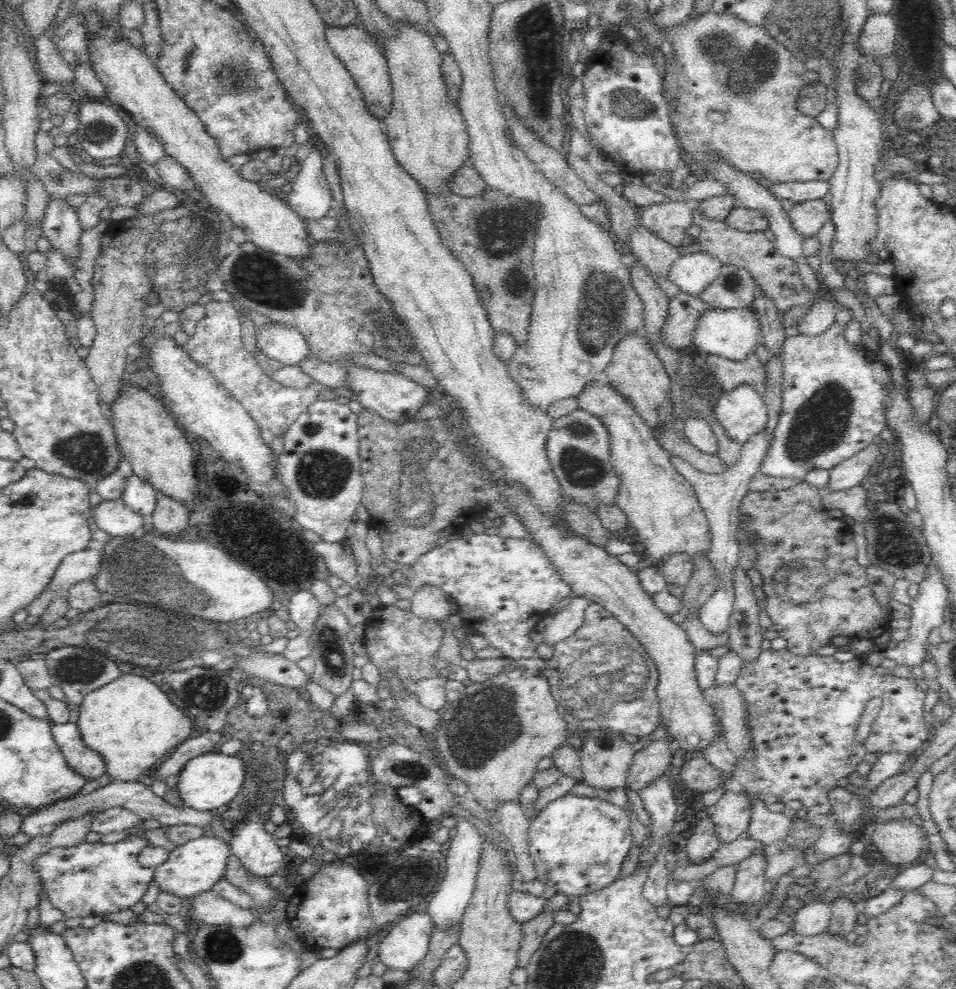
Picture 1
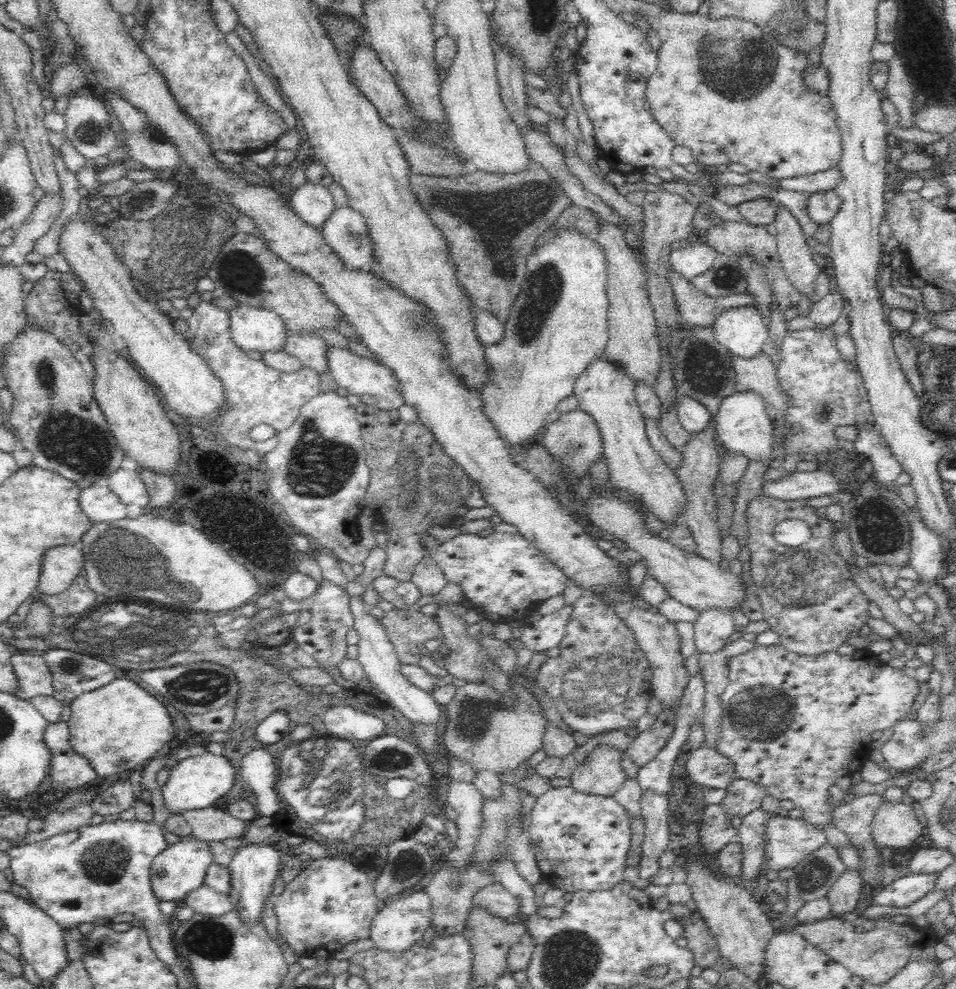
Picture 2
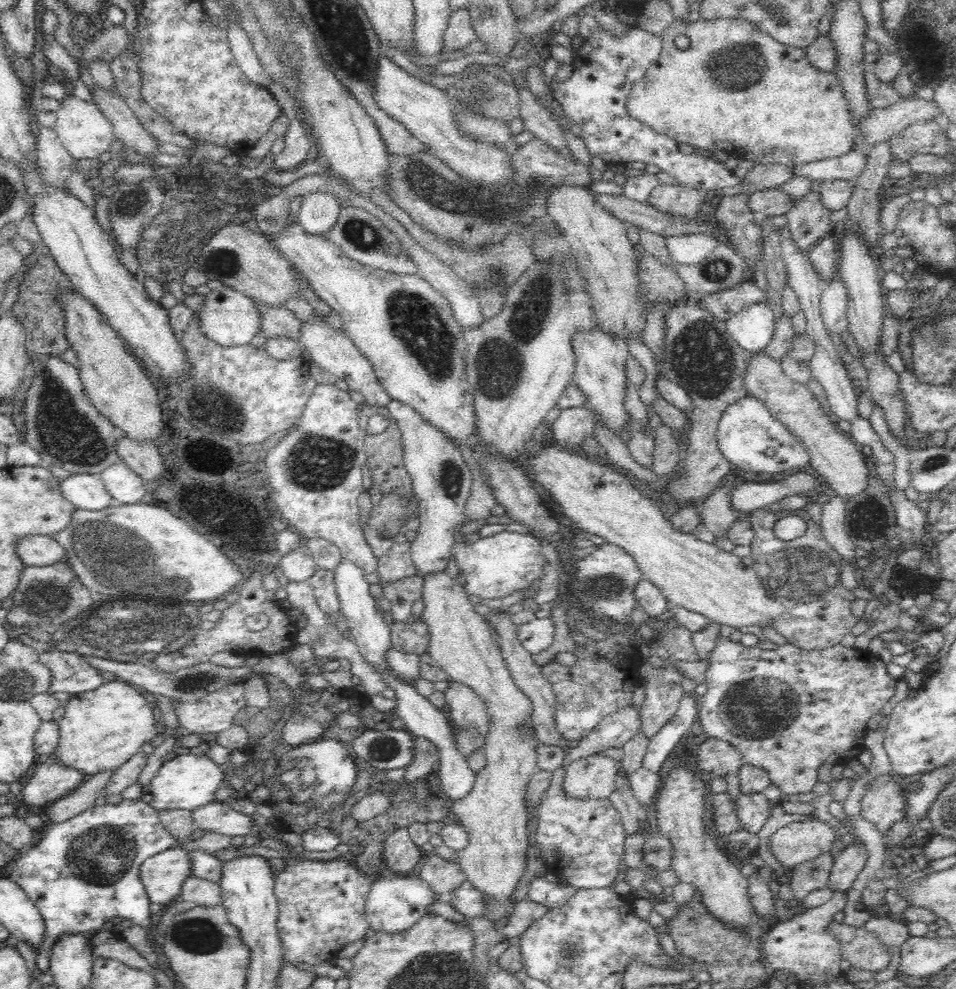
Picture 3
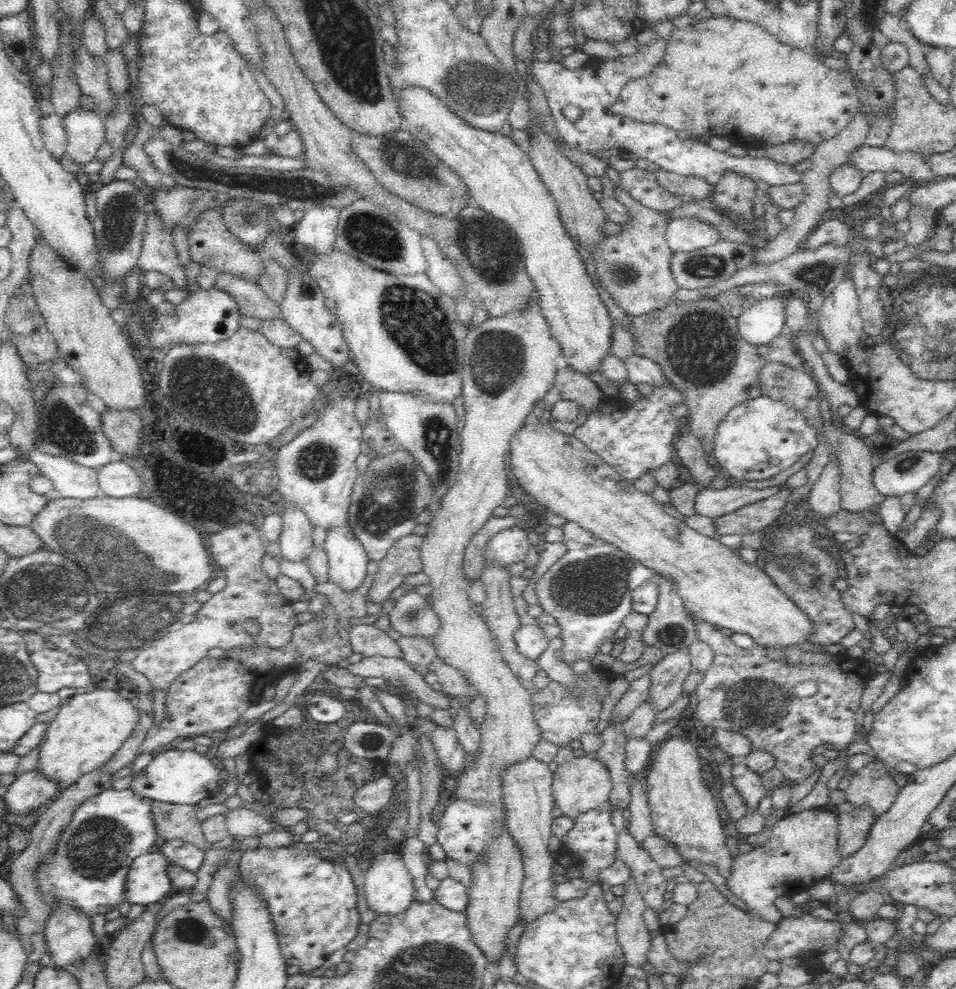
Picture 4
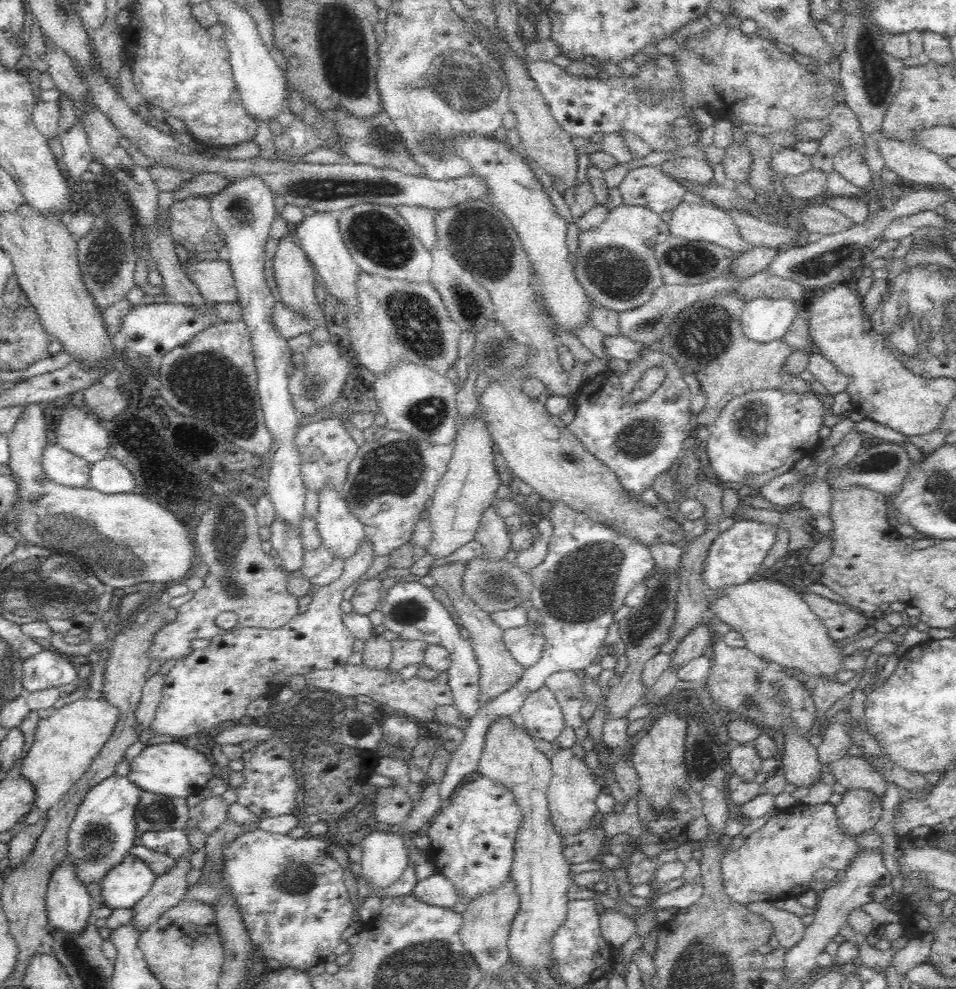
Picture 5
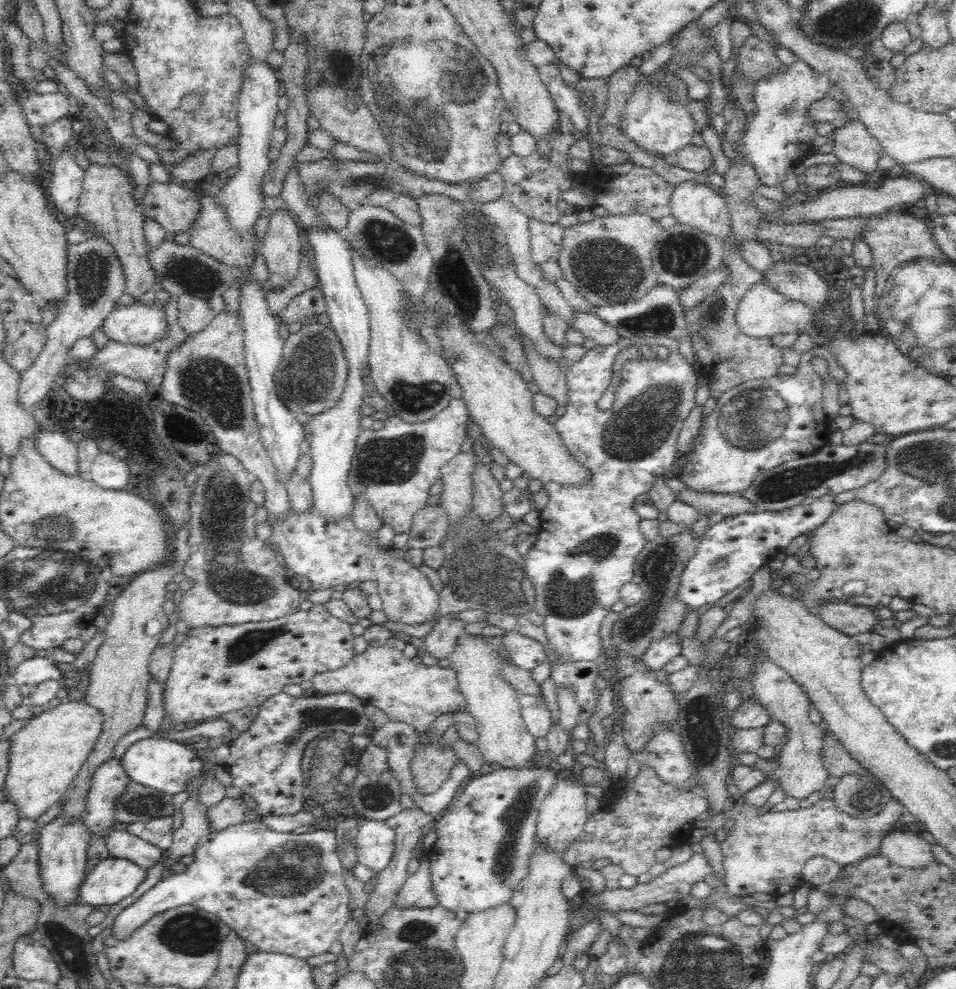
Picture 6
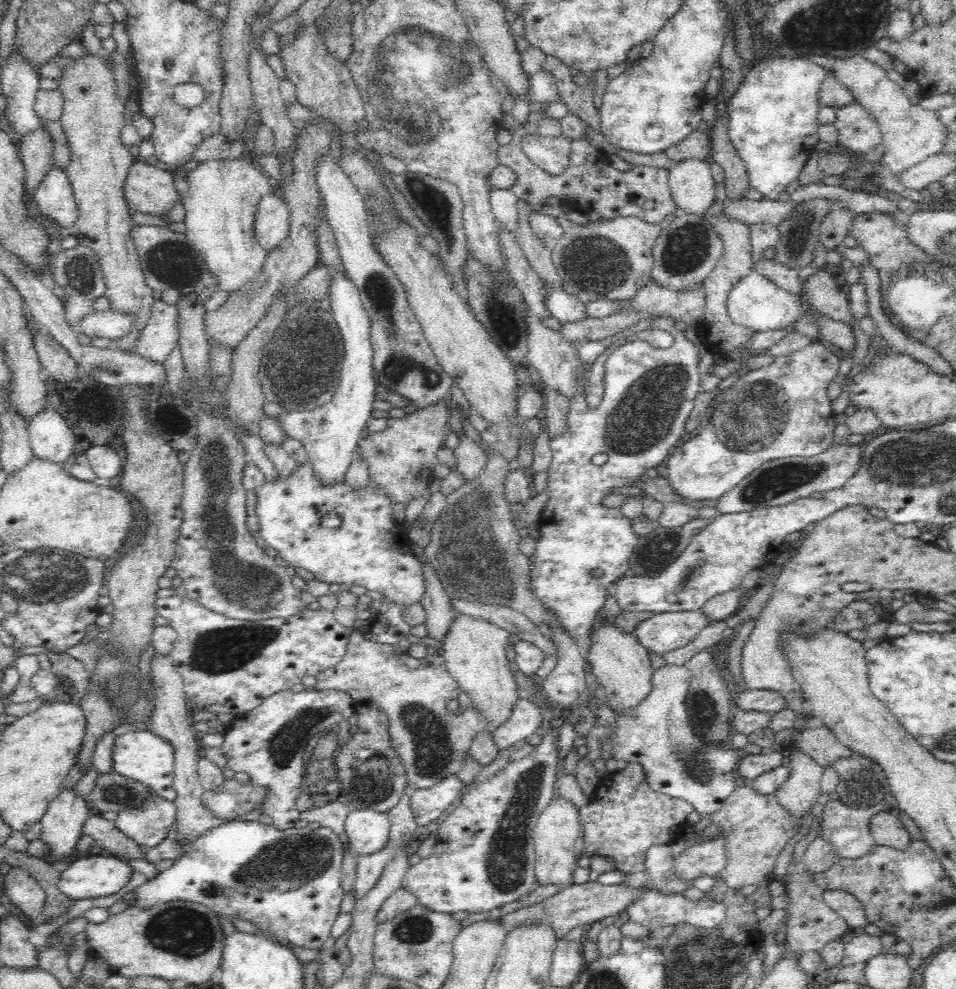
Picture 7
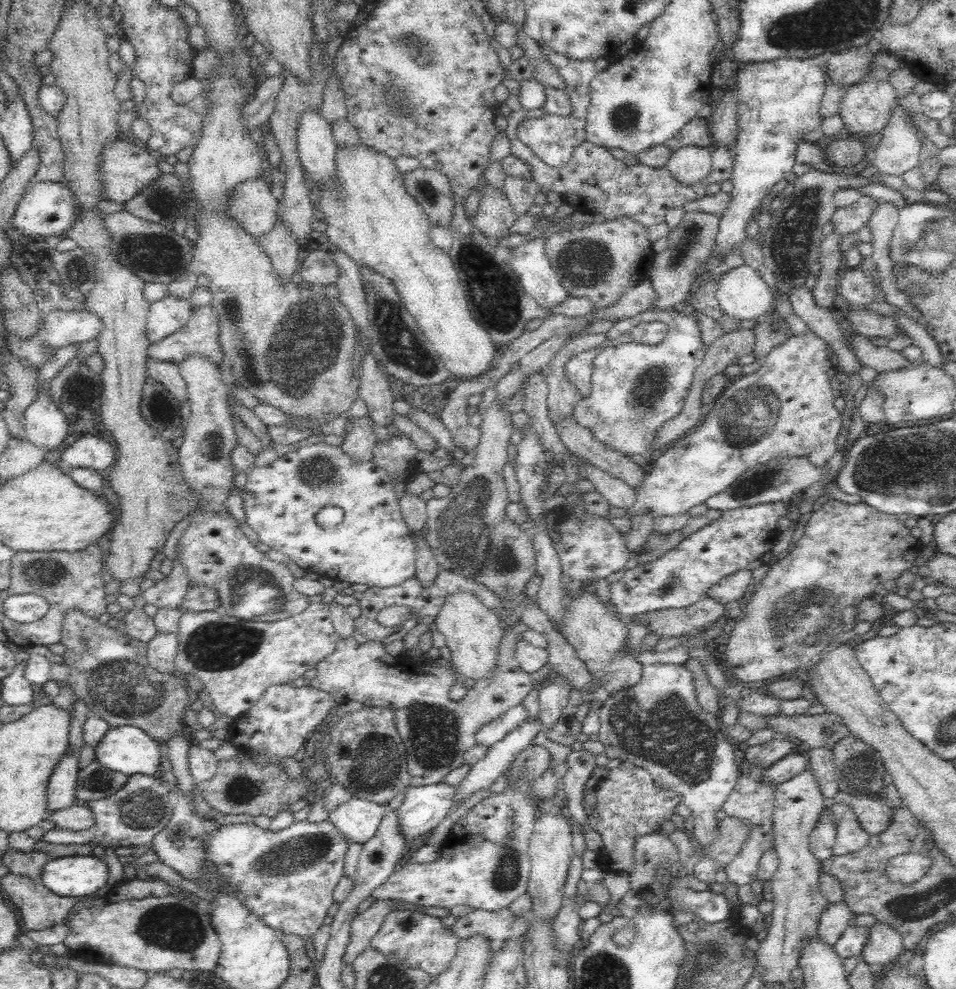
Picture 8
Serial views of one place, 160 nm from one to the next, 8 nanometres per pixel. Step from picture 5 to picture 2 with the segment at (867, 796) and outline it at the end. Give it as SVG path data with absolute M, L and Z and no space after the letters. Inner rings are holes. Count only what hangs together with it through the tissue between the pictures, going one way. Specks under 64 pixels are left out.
M845 871L830 889L827 899L831 906L832 917L838 919L851 919L852 912L856 908L863 884L860 875L856 871Z

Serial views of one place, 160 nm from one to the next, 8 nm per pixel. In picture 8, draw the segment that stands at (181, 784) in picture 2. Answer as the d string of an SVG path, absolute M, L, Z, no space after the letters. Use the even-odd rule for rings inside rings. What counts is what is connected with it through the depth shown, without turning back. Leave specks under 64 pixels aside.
M137 726L110 727L95 750L95 758L102 766L114 772L122 773L126 776L142 774L164 782L162 776L160 776L160 766L162 764L160 745L149 734L146 734L145 730L140 730Z

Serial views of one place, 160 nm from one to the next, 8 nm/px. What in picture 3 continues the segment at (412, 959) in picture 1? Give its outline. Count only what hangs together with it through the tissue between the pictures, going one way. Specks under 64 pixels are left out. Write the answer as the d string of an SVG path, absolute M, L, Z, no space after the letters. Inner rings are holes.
M380 872L380 876L374 876L372 890L365 906L365 915L369 928L374 932L397 935L417 925L425 914L430 913L429 906L434 902L434 892L420 877Z

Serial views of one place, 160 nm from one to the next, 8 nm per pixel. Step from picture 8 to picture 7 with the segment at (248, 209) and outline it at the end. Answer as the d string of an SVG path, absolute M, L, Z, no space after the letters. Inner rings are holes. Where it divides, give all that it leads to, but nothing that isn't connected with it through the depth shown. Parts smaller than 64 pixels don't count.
M278 192L266 196L256 212L257 241L266 254L276 250L290 234L290 208Z

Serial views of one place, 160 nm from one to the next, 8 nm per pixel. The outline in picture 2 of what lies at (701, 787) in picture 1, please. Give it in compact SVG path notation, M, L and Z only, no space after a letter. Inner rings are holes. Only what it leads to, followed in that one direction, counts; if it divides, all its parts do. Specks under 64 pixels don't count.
M708 747L690 750L685 757L688 778L702 788L722 788L724 790L734 779L734 765L721 752Z

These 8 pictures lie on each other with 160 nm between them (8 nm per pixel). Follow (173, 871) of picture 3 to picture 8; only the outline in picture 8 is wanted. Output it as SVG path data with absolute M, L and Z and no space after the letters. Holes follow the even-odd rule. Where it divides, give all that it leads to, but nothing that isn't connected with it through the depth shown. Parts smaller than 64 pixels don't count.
M74 855L50 859L41 882L61 897L88 896L108 885L108 864L97 856Z

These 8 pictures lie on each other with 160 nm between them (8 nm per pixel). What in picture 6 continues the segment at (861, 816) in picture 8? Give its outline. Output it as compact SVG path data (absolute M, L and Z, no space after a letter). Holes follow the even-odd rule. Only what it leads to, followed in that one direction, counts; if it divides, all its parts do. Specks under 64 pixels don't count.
M896 828L891 833L882 841L879 852L892 865L914 870L940 863L932 851L934 843L927 836L917 836L903 828Z

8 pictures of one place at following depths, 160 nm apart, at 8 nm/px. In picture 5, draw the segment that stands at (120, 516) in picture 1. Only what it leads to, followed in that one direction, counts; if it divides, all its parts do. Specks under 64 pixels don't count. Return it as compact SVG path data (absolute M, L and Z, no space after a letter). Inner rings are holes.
M52 440L42 454L42 471L52 482L68 488L90 488L91 464L58 447Z

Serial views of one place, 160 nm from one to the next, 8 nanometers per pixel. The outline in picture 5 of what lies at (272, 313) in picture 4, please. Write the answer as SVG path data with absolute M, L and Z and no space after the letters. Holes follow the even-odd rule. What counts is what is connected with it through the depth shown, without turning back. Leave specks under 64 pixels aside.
M225 256L213 261L190 259L187 265L183 264L183 269L206 301L220 304L239 302L233 270Z

